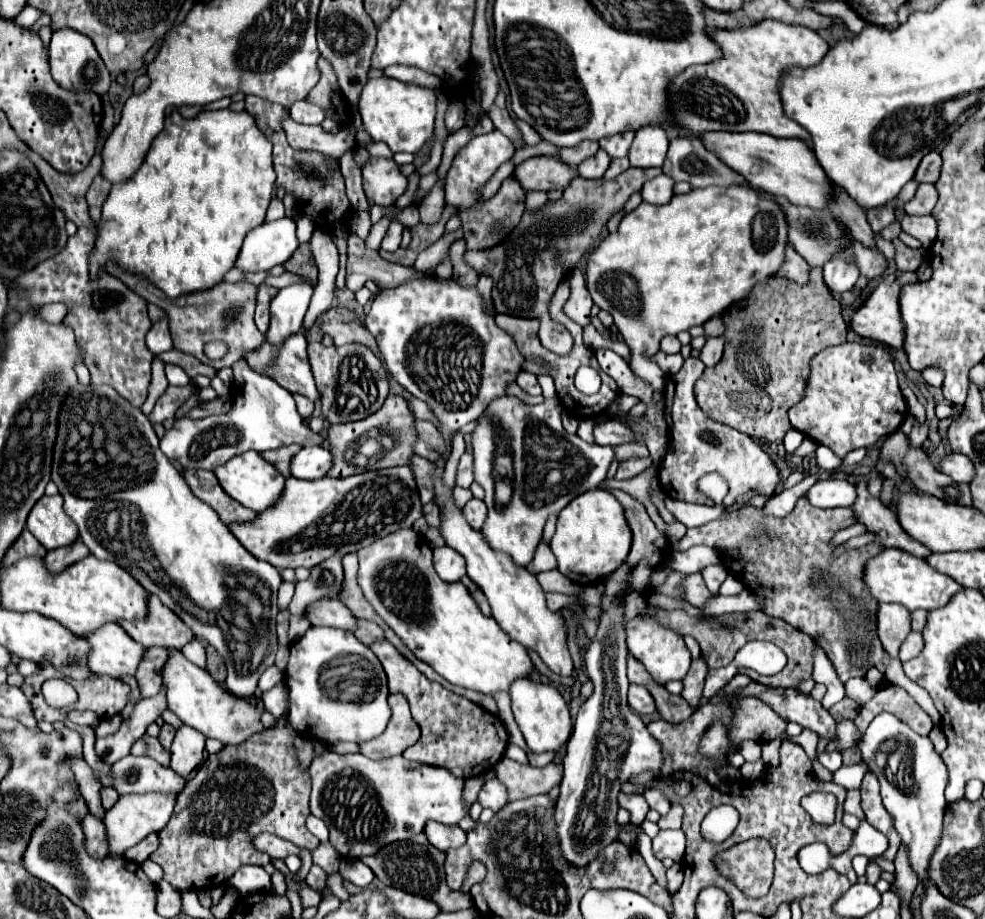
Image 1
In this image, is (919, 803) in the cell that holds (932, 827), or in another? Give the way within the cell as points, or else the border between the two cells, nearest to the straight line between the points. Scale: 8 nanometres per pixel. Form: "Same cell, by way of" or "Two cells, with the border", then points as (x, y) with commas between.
Same cell, by way of (924, 808)

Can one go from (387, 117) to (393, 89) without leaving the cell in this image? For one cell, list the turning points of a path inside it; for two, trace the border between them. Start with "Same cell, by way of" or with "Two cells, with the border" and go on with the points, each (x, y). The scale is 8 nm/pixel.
Same cell, by way of (382, 115)

